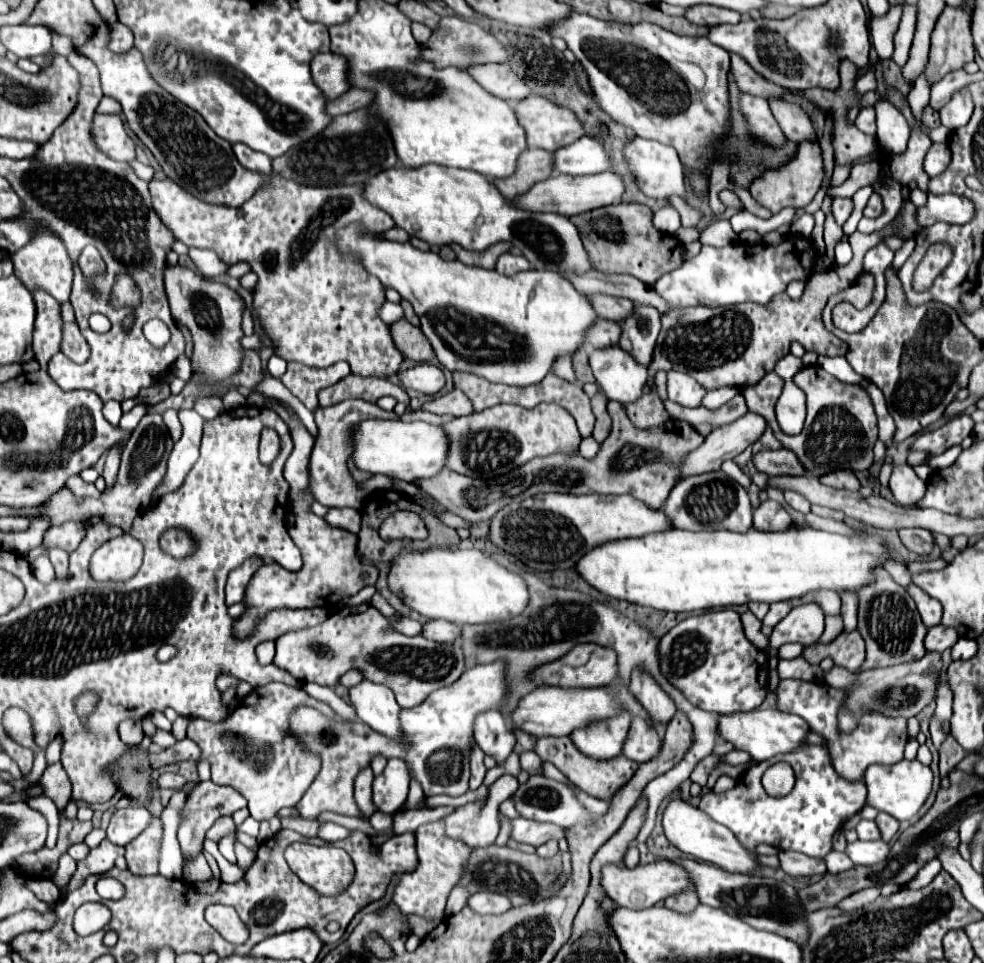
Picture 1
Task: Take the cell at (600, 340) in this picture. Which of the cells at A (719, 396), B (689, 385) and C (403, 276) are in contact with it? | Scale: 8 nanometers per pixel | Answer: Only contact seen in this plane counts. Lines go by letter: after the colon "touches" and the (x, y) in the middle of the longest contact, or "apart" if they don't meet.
A: apart
B: apart
C: touches (589, 330)

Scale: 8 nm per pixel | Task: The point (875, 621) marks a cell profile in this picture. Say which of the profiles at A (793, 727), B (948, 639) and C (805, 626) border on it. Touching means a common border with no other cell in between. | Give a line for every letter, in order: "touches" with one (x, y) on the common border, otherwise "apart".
A: apart
B: touches (923, 641)
C: apart

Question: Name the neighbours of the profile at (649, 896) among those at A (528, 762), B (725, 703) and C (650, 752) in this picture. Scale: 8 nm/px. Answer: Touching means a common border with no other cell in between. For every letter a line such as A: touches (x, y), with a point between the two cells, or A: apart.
A: apart
B: apart
C: apart

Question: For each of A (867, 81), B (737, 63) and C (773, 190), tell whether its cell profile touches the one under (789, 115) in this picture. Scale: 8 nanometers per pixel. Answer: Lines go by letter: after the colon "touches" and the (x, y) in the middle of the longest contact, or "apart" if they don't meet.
A: apart
B: touches (776, 95)
C: touches (806, 139)

